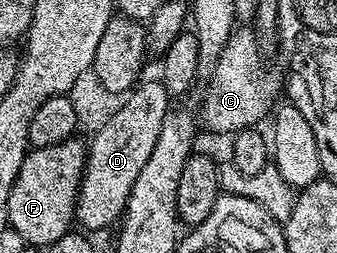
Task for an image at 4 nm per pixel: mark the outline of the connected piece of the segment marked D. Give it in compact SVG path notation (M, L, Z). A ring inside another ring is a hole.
M157 78L148 79L139 82L124 101L119 102L108 123L95 130L92 135L94 140L89 140L76 208L77 222L82 222L87 232L102 231L110 226L113 228L121 220L132 185L136 185L140 169L144 169L148 157L152 157L156 137L160 137L160 129L164 129L164 117L172 110L172 97L162 82Z

